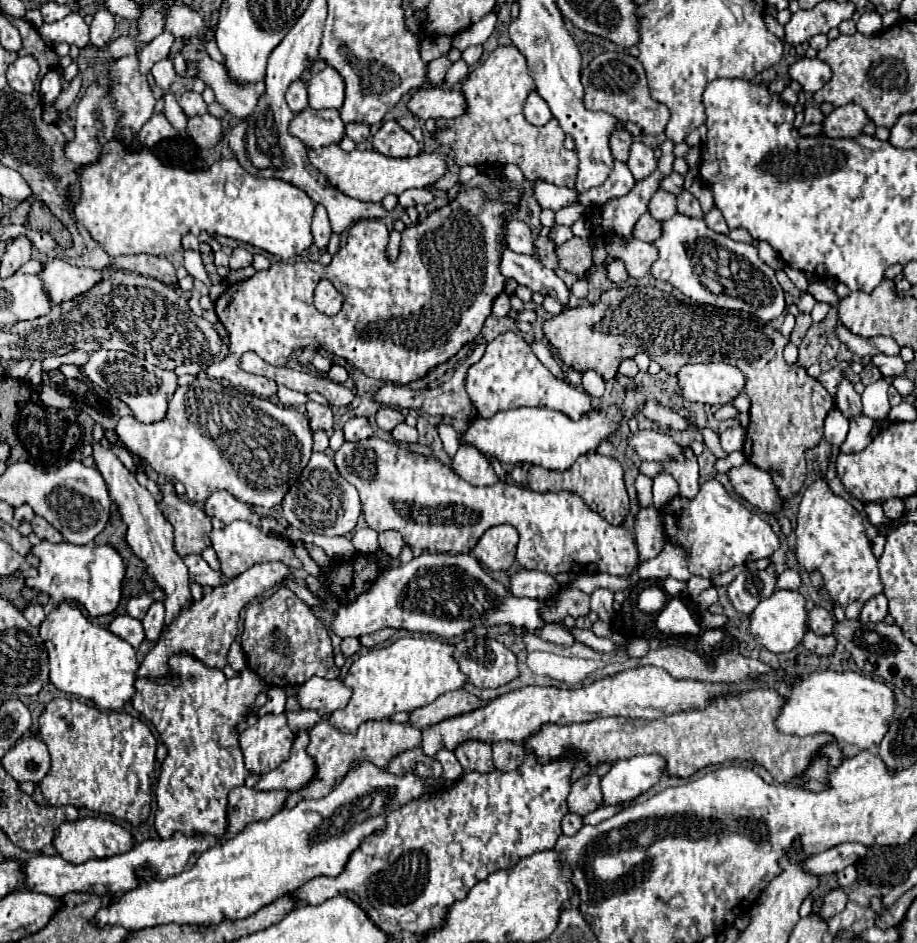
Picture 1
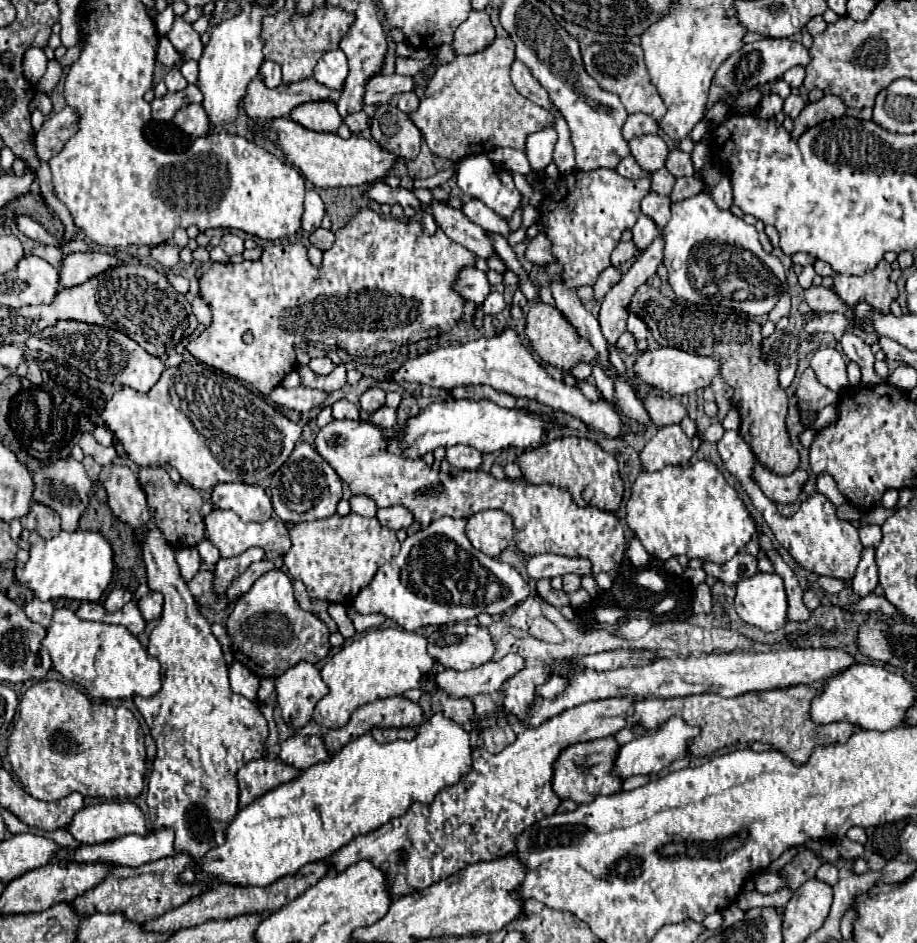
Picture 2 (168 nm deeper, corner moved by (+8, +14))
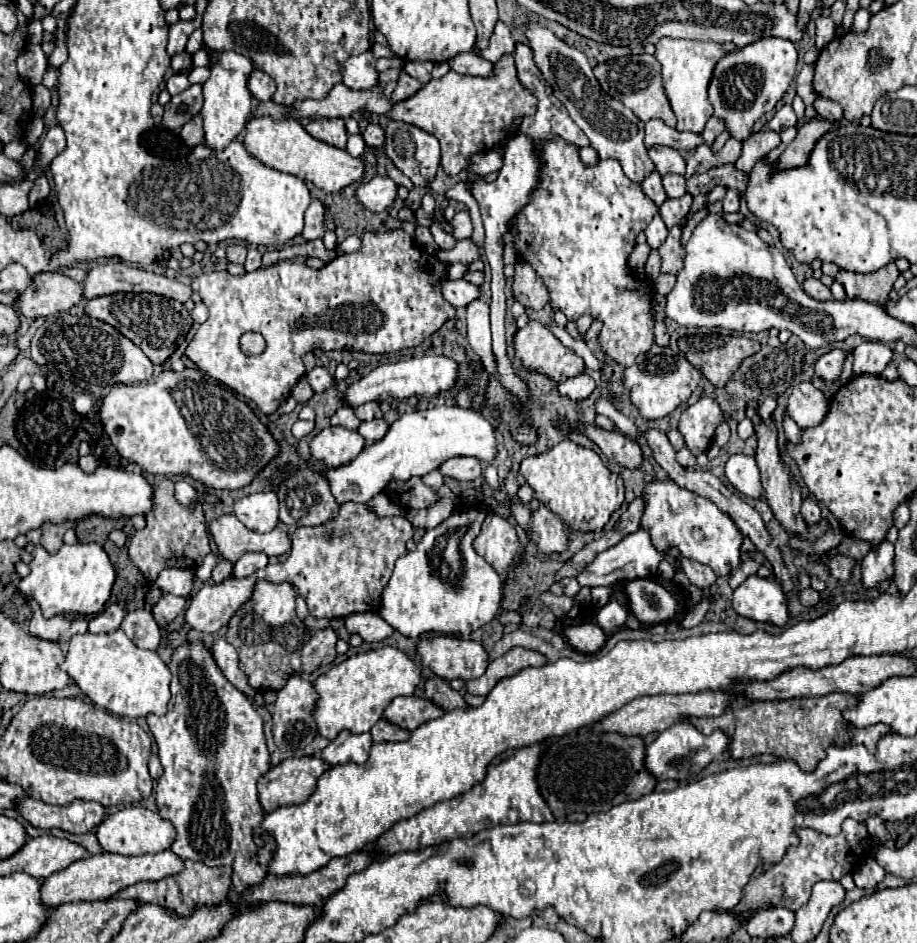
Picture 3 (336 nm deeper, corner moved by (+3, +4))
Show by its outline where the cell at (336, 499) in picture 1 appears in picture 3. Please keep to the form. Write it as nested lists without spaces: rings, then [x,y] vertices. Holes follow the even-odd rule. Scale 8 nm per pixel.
[[[300,468],[296,470],[292,476],[288,476],[276,490],[276,496],[280,500],[280,520],[286,526],[298,528],[298,526],[318,526],[318,524],[326,524],[326,520],[332,520],[334,516],[338,516],[338,508],[340,504],[334,500],[332,492],[330,492],[330,484],[328,480],[312,470],[312,468]]]

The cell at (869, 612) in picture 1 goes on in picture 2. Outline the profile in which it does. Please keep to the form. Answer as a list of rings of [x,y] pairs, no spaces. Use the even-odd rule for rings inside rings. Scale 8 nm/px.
[[[863,548],[861,550],[861,562],[857,564],[855,576],[851,580],[853,592],[859,596],[869,596],[879,582],[877,576],[877,564],[875,564],[875,548]]]

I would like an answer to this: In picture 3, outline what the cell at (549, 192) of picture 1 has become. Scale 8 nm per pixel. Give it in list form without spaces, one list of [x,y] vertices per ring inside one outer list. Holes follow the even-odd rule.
[[[498,150],[476,154],[476,156],[472,156],[472,160],[468,164],[468,170],[476,172],[480,176],[498,172],[498,168],[502,168],[502,152],[498,152]]]

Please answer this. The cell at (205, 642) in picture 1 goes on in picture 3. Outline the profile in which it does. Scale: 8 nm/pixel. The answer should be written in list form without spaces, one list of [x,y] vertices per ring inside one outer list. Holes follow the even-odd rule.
[[[262,552],[244,554],[244,556],[234,564],[232,576],[234,576],[234,578],[246,578],[246,576],[250,576],[254,570],[264,568],[266,564],[268,564],[268,556],[262,554]]]

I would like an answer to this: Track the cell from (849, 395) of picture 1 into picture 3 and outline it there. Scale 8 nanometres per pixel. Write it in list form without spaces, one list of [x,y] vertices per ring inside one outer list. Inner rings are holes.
[[[832,350],[816,360],[816,376],[822,378],[824,382],[832,384],[838,382],[842,376],[842,366],[844,366],[844,352],[842,350]]]

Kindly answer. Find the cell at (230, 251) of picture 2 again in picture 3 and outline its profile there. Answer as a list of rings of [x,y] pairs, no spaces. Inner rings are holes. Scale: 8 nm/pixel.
[[[232,244],[226,248],[226,256],[230,262],[236,262],[236,264],[244,264],[246,260],[246,248],[240,246],[240,244]]]

